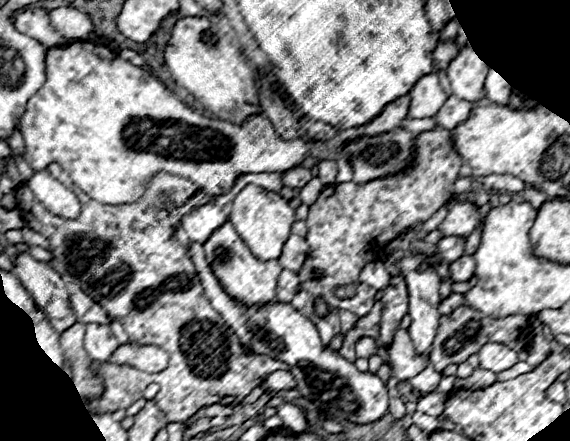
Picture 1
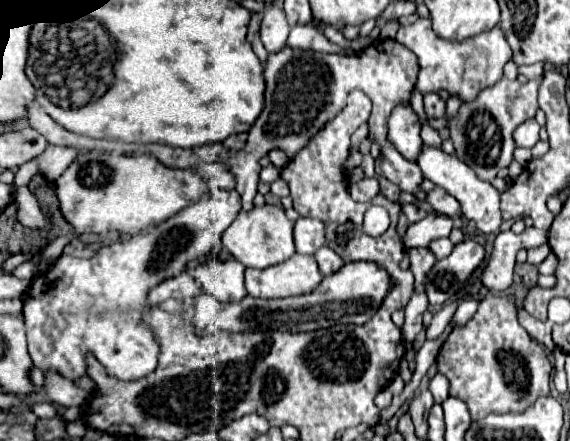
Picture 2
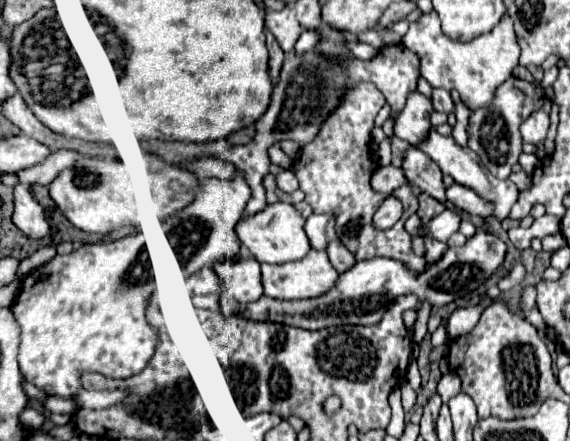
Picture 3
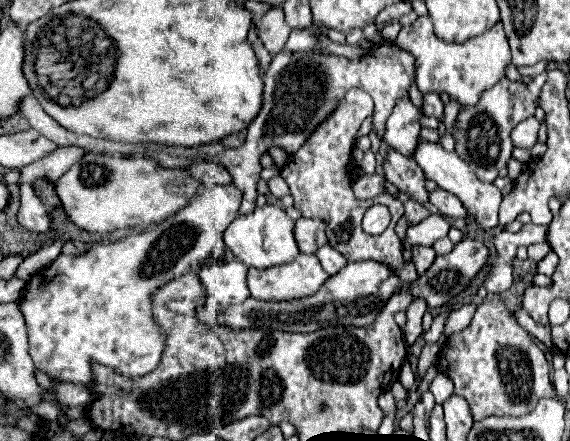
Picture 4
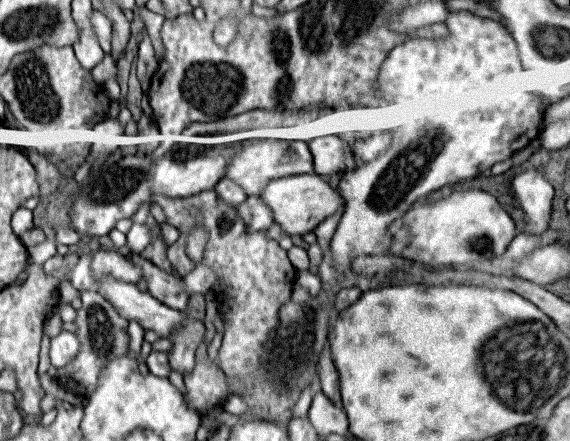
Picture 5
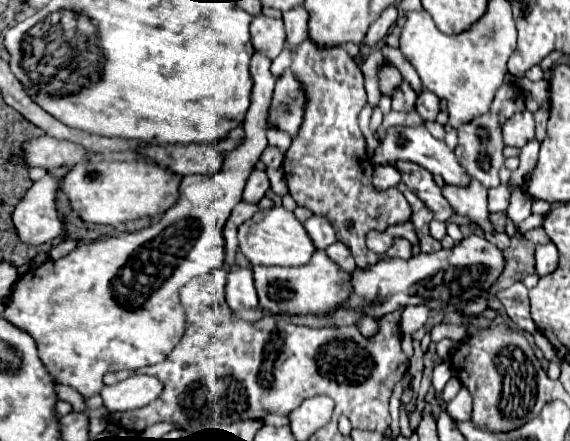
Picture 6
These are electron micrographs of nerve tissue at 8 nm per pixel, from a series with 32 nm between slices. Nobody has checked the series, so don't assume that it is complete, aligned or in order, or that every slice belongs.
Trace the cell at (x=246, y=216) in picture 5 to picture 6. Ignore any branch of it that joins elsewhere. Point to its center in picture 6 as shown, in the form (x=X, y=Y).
(x=322, y=232)

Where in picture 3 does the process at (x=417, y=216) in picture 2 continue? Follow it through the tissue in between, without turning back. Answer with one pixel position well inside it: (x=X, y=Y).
(x=429, y=208)

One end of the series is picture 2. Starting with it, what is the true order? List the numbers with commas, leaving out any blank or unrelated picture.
2, 4, 3, 5, 1, 6

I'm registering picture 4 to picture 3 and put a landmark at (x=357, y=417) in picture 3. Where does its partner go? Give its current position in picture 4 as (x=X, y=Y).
(x=348, y=420)

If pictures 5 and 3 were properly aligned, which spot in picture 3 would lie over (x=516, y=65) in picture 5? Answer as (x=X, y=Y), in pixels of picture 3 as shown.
(x=26, y=339)

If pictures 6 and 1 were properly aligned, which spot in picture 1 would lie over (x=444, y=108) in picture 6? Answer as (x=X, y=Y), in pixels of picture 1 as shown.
(x=469, y=283)

